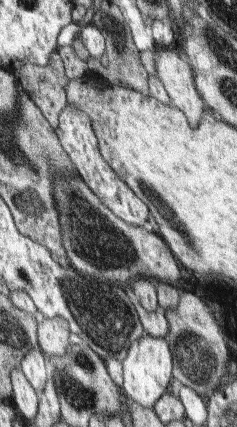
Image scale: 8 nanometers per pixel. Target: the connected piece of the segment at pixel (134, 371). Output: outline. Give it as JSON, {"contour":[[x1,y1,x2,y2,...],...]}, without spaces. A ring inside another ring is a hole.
{"contour":[[148,334,138,337,136,341,129,343,128,353,121,363,124,367,121,390,142,407,154,410,154,403,164,393,172,390,175,383,172,375,172,352,164,337,153,337]]}

